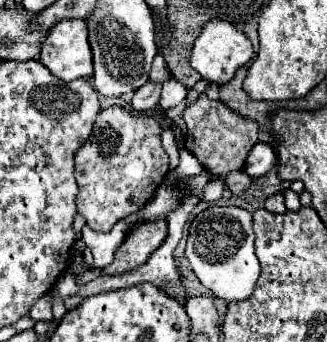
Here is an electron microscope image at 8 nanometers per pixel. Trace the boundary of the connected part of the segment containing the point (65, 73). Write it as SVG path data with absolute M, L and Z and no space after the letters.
M60 20L42 46L40 62L60 80L92 76L92 50L88 46L88 28L84 20Z

